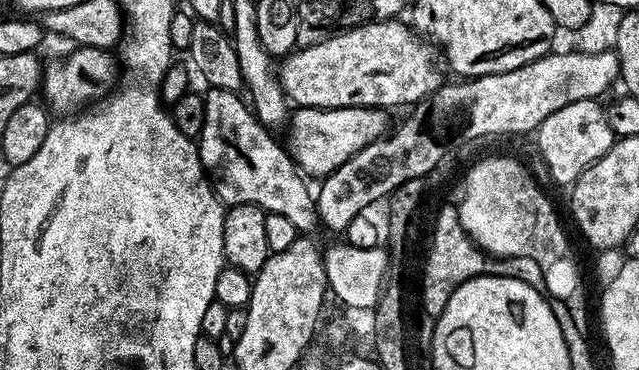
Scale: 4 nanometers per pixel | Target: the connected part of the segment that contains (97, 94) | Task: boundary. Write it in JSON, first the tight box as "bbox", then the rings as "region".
{"bbox":[40,46,119,118],"region":[[[80,46],[74,47],[72,51],[66,60],[53,60],[50,64],[48,61],[44,65],[41,78],[40,91],[43,96],[45,92],[44,103],[50,113],[58,112],[56,115],[61,118],[86,111],[90,106],[104,100],[119,84],[119,79],[117,80],[119,64],[112,51]]]}

